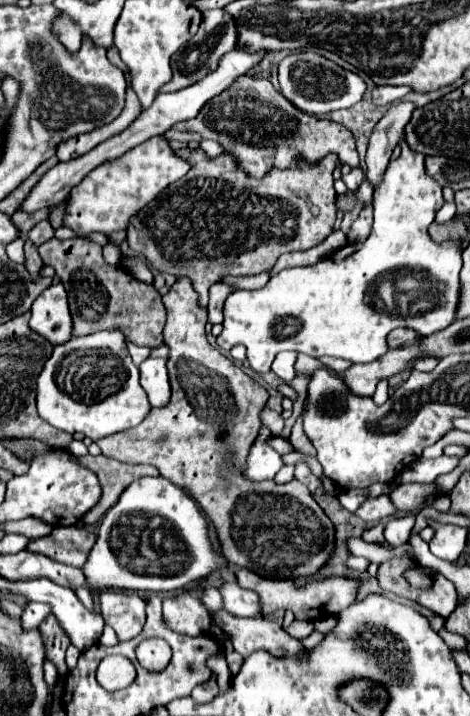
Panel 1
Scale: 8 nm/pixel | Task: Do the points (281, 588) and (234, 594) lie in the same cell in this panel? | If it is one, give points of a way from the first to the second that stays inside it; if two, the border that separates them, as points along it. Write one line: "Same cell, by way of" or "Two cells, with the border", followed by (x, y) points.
Two cells, with the border (237, 583), (238, 585), (240, 585), (240, 587), (243, 587), (247, 590), (255, 591), (260, 596), (262, 615)

